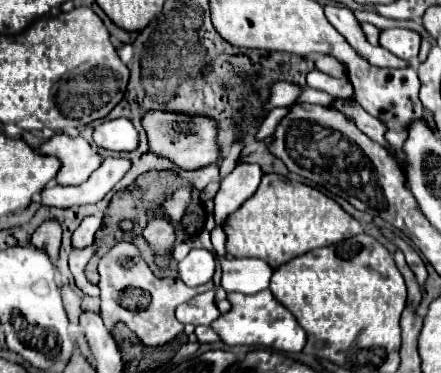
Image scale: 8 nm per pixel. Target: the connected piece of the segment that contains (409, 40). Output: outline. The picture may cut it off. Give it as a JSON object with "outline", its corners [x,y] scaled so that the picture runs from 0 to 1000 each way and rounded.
{"outline":[[[875,75],[862,86],[862,123],[912,161],[930,161],[948,150],[952,91],[925,75]]]}

